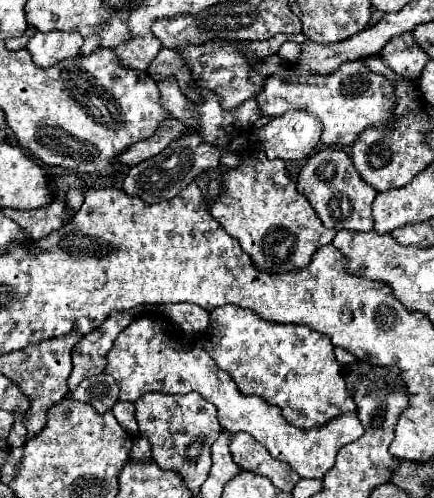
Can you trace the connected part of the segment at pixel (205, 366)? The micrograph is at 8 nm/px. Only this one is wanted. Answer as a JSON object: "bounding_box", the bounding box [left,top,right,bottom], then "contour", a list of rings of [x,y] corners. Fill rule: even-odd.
{"bounding_box":[105,317,363,479],"contour":[[[141,317],[135,319],[127,329],[123,329],[115,339],[113,349],[109,351],[105,373],[111,375],[119,385],[119,399],[131,403],[149,391],[175,395],[197,391],[201,397],[205,397],[219,409],[219,423],[225,431],[243,431],[253,435],[261,445],[267,447],[267,451],[275,459],[287,461],[301,477],[323,479],[335,463],[335,451],[359,439],[363,433],[361,421],[357,419],[355,411],[339,415],[327,425],[309,431],[289,425],[283,415],[279,415],[277,407],[267,405],[267,401],[259,397],[243,397],[239,389],[235,389],[231,377],[227,377],[227,373],[223,373],[215,365],[215,361],[211,361],[209,353],[203,349],[203,345],[199,345],[199,341],[195,343],[191,337],[181,331],[175,331],[175,327],[171,325],[165,327],[165,321],[161,319]]]}

